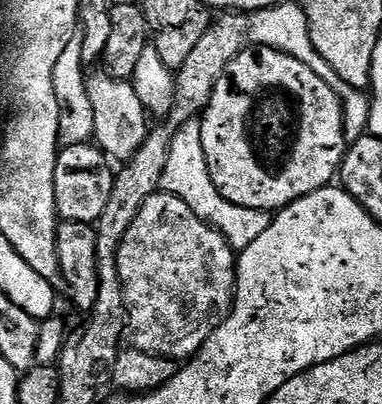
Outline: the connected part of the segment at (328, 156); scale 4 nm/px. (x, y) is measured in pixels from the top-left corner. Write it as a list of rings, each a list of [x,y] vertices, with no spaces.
[[[267,46],[241,50],[237,57],[230,62],[226,74],[220,76],[220,80],[210,97],[210,104],[200,118],[204,156],[208,160],[208,172],[212,176],[212,184],[216,184],[218,194],[224,196],[224,200],[249,210],[277,212],[283,210],[286,206],[291,206],[296,200],[331,185],[339,173],[342,159],[346,157],[348,149],[345,136],[345,116],[343,114],[344,102],[341,102],[338,97],[339,95],[335,90],[328,88],[328,84],[324,84],[324,80],[320,80],[320,76],[316,76],[316,72],[312,72],[312,68],[308,68],[308,64],[304,64],[284,52],[273,50]]]

